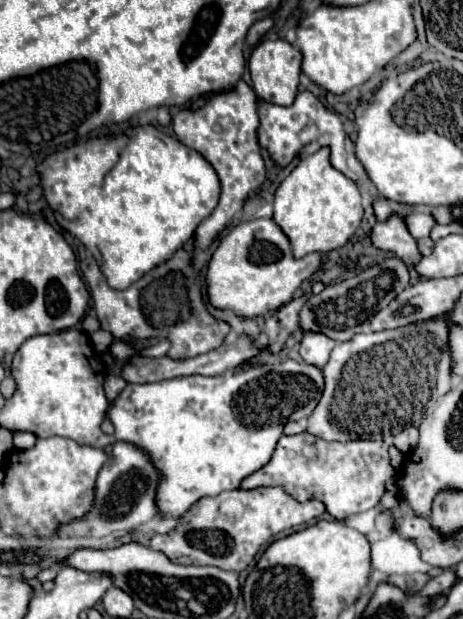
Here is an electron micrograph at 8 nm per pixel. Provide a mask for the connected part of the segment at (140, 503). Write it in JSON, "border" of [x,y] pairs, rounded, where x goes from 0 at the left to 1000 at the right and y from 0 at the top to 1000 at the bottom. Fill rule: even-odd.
{"border":[[[253,712],[244,719],[240,738],[231,742],[222,758],[214,761],[210,784],[205,784],[205,816],[201,816],[197,829],[188,829],[179,842],[132,848],[123,864],[127,868],[184,868],[184,864],[222,868],[222,864],[235,864],[244,858],[287,855],[305,845],[317,845],[322,838],[330,838],[343,829],[339,813],[335,813],[343,774],[348,774],[348,764],[330,751],[317,729],[309,729],[283,716]],[[266,816],[279,816],[283,829],[266,829],[261,826]]]}

